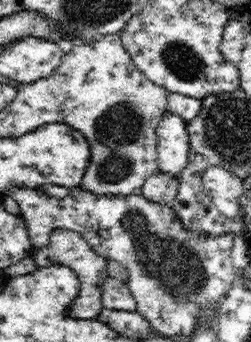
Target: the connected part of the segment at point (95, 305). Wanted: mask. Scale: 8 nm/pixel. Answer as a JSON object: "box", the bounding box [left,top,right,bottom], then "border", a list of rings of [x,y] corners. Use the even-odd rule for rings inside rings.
{"box":[32,230,109,317],"border":[[[54,230],[50,236],[50,246],[32,251],[33,257],[40,267],[50,265],[52,262],[66,264],[70,268],[75,269],[75,273],[81,280],[81,291],[79,298],[75,300],[74,315],[82,317],[97,317],[102,308],[101,303],[101,288],[106,278],[109,277],[108,269],[106,268],[106,259],[94,254],[94,251],[89,248],[89,245],[81,239],[80,235],[74,230]]]}

